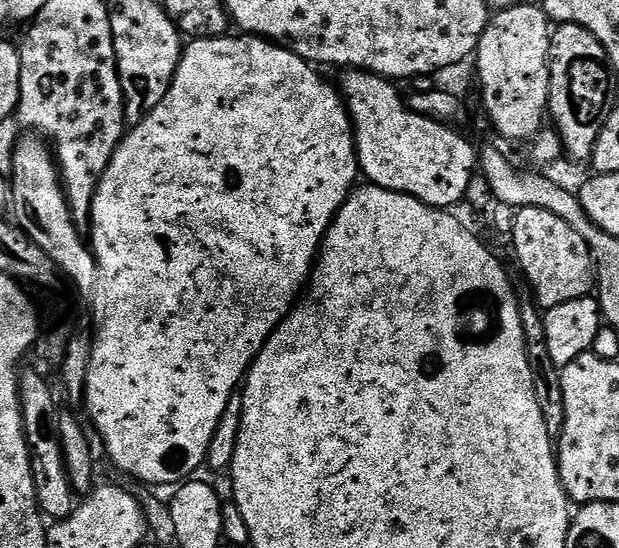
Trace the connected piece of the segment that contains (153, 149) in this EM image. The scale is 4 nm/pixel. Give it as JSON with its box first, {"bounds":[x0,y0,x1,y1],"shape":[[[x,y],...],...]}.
{"bounds":[83,34,358,485],"shape":[[[229,34],[219,36],[213,40],[192,40],[183,49],[180,57],[180,65],[170,82],[170,90],[154,110],[143,120],[141,124],[135,125],[120,141],[116,152],[110,158],[110,166],[106,166],[106,174],[102,174],[98,190],[94,194],[92,203],[92,215],[90,217],[90,229],[92,228],[92,240],[90,236],[90,247],[96,261],[100,263],[100,270],[104,276],[110,278],[110,307],[104,312],[99,326],[95,329],[92,341],[92,358],[89,362],[88,377],[85,380],[83,407],[88,407],[88,416],[92,419],[92,424],[96,427],[96,432],[100,435],[100,440],[104,443],[104,448],[108,451],[108,456],[112,459],[112,464],[120,472],[125,472],[128,476],[133,476],[136,480],[141,480],[144,484],[172,484],[179,485],[189,478],[195,477],[196,472],[201,467],[205,467],[210,450],[211,438],[218,428],[219,419],[222,418],[223,411],[226,410],[227,403],[234,399],[246,373],[252,366],[252,361],[256,355],[264,348],[264,343],[270,338],[270,334],[279,325],[280,321],[292,311],[294,305],[301,299],[306,285],[309,283],[314,261],[317,259],[321,244],[324,243],[324,236],[328,233],[328,227],[332,225],[332,219],[338,214],[341,206],[348,201],[349,196],[354,191],[354,185],[358,180],[358,161],[356,158],[356,137],[352,131],[352,117],[348,114],[345,101],[341,93],[336,92],[319,76],[317,69],[308,61],[303,60],[298,54],[294,54],[289,48],[283,48],[281,44],[273,44],[272,41],[263,39],[251,34]]]}

